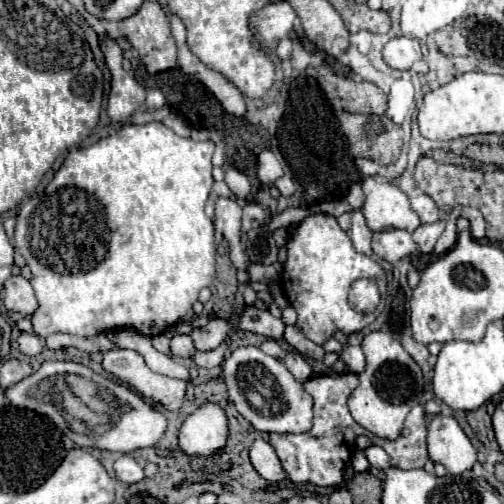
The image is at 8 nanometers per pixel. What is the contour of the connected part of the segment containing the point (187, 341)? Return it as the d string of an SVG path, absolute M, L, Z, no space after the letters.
M182 334L182 336L172 336L170 340L170 356L174 358L190 358L194 356L196 348L194 348L194 342L188 334Z

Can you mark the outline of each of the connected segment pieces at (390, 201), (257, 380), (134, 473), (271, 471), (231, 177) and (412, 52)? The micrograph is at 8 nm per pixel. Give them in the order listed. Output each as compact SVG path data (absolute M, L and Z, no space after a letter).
M376 176L362 180L362 190L366 194L362 214L372 232L384 232L392 228L414 232L420 226L418 214L412 212L408 196L398 186Z
M246 346L246 348L236 348L232 350L232 354L222 362L222 372L224 372L224 382L228 386L228 394L232 398L232 402L236 404L236 410L260 432L308 432L312 428L312 396L304 390L304 386L300 382L296 382L296 378L292 378L292 374L288 374L288 368L264 354L260 348L254 346Z
M120 456L114 462L114 474L124 484L134 484L134 482L140 482L144 478L142 466L132 456Z
M258 438L252 444L252 448L250 448L250 460L252 460L252 466L256 468L256 472L262 478L266 478L268 482L280 482L280 480L286 478L286 472L284 472L280 460L278 460L274 448L266 440Z
M228 168L224 174L224 182L228 184L228 188L236 196L236 200L240 200L240 202L246 200L248 192L250 192L250 182L242 172L238 172L236 168Z
M398 36L398 38L392 38L392 40L384 46L382 56L384 56L384 62L386 62L390 68L410 70L412 64L422 58L422 50L420 50L418 40L410 40L410 38Z

